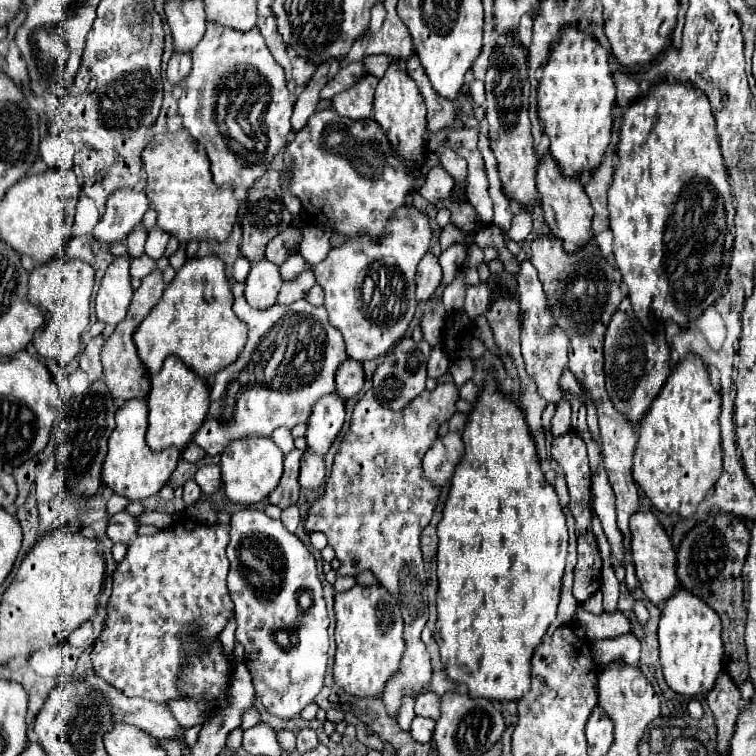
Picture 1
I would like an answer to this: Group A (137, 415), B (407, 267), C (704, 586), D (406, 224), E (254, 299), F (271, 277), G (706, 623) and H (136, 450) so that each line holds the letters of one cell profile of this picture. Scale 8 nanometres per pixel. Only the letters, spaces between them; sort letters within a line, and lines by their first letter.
A H
B D
C
E F
G

